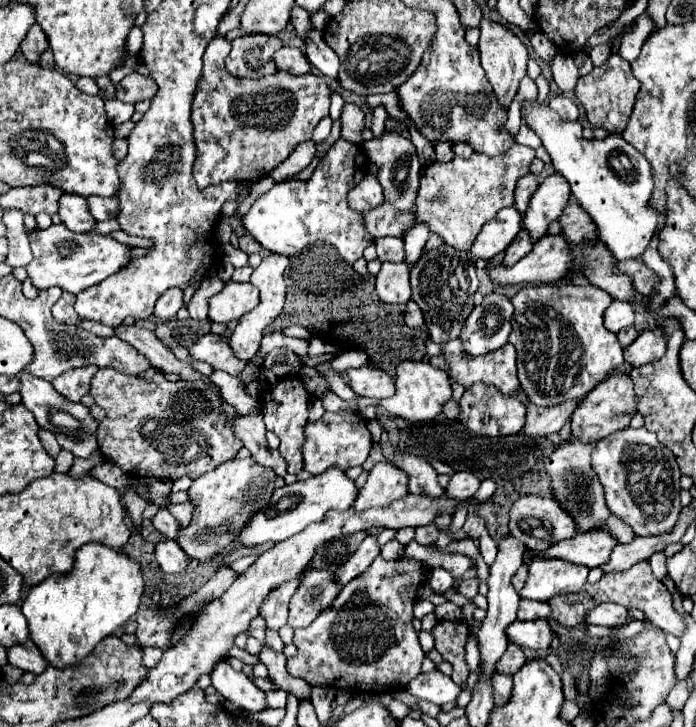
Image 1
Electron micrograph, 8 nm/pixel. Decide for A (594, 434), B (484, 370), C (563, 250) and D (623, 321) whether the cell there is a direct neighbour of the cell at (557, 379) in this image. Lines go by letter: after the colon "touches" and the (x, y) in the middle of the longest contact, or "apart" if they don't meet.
A: touches (595, 387)
B: touches (515, 363)
C: touches (542, 283)
D: touches (603, 319)

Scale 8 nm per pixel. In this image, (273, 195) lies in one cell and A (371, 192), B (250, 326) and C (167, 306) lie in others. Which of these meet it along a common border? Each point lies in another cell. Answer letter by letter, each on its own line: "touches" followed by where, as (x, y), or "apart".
A: touches (348, 194)
B: touches (281, 254)
C: apart

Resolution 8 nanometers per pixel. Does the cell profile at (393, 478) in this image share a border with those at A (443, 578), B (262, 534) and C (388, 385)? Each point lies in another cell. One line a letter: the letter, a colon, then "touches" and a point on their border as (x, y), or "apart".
A: apart
B: touches (355, 499)
C: apart

